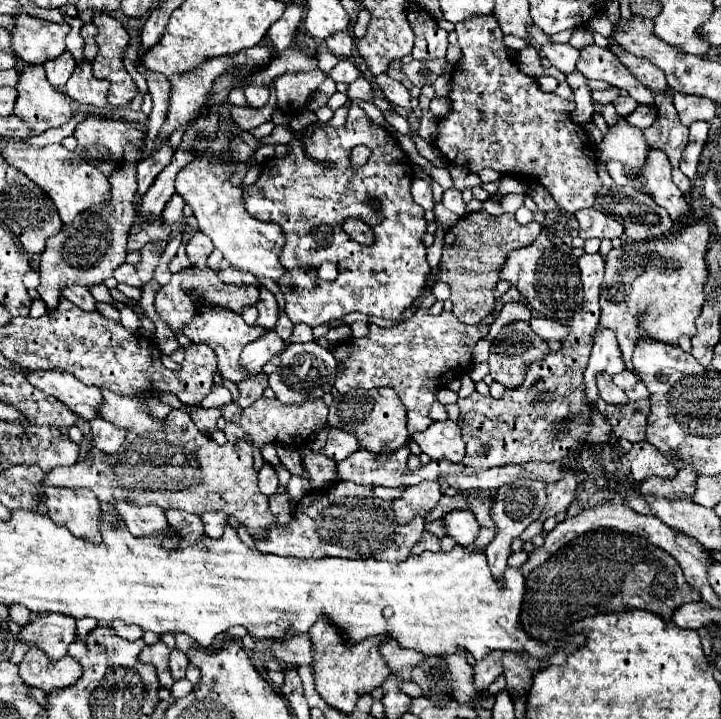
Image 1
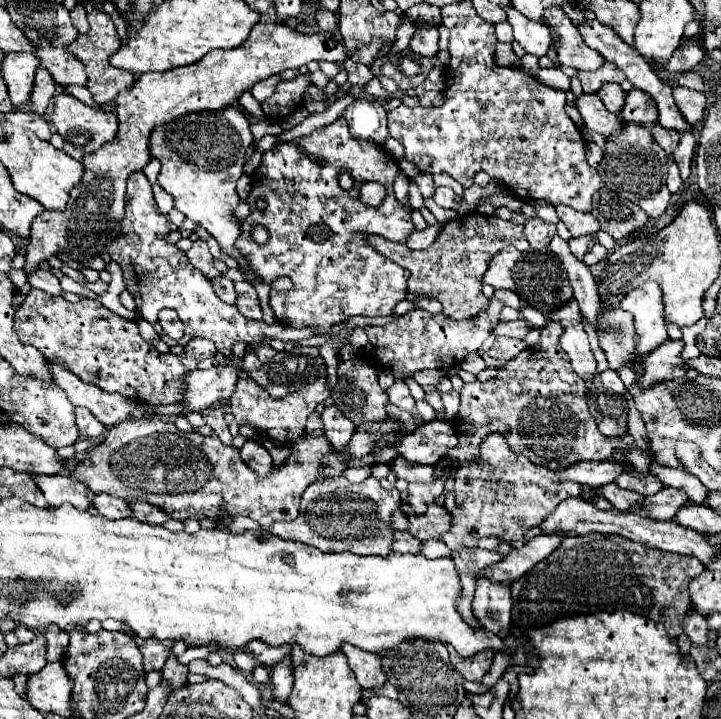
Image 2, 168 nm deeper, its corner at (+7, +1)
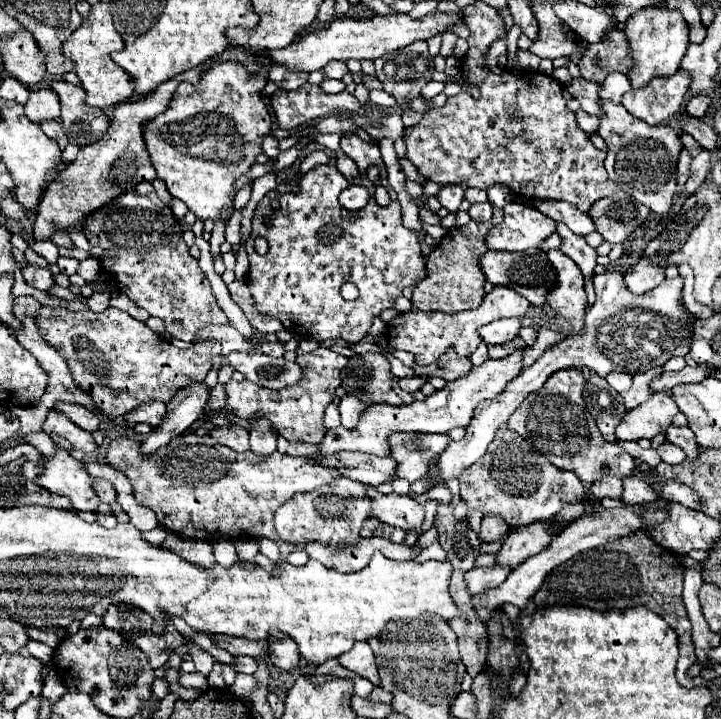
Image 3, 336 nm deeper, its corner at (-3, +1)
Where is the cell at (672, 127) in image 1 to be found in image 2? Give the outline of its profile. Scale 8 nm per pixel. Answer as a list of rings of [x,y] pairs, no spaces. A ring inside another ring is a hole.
[[[654,124],[652,136],[666,150],[666,154],[672,154],[676,144],[678,144],[678,140],[680,140],[680,132],[678,130],[668,130],[668,128],[660,126],[660,124]]]

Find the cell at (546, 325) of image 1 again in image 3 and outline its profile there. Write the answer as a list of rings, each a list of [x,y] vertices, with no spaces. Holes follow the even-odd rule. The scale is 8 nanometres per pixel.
[[[502,318],[496,320],[494,324],[486,324],[484,328],[478,328],[478,336],[486,344],[504,344],[514,340],[518,336],[518,330],[520,330],[518,318]]]

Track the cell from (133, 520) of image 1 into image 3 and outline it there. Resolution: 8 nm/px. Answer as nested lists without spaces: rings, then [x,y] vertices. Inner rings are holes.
[[[94,478],[94,492],[98,492],[100,502],[106,502],[106,504],[116,502],[116,490],[114,490],[114,486],[110,482],[102,480],[102,478]]]

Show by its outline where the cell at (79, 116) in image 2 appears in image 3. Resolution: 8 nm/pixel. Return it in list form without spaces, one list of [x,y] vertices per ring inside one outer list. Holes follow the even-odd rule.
[[[54,80],[50,90],[58,94],[62,106],[62,124],[70,142],[86,146],[96,142],[110,126],[110,118],[104,112],[92,110],[84,104],[84,88],[64,80]],[[96,112],[96,114],[94,114]]]

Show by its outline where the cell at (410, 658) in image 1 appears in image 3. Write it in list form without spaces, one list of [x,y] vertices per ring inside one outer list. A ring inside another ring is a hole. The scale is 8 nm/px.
[[[366,642],[362,644],[354,644],[354,648],[342,656],[338,656],[338,662],[342,668],[370,680],[374,686],[380,684],[380,678],[378,678],[378,668],[374,664],[374,654],[370,650],[370,646]]]

